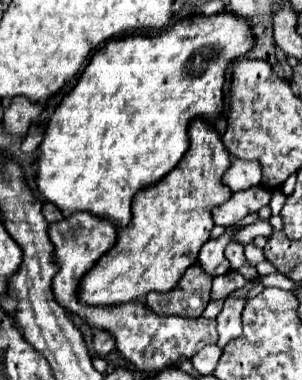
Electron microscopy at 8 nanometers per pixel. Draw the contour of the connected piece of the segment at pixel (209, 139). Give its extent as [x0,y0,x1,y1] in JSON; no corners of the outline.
[78,120,232,306]

